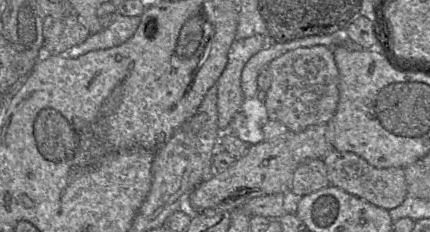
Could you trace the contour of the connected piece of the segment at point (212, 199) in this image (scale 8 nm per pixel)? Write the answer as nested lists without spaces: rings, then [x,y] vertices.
[[[328,124],[310,126],[301,132],[288,131],[282,136],[250,145],[244,156],[227,169],[214,171],[189,195],[194,213],[207,209],[233,211],[248,200],[262,195],[291,193],[296,168],[310,159],[324,159],[333,146],[328,139]]]

